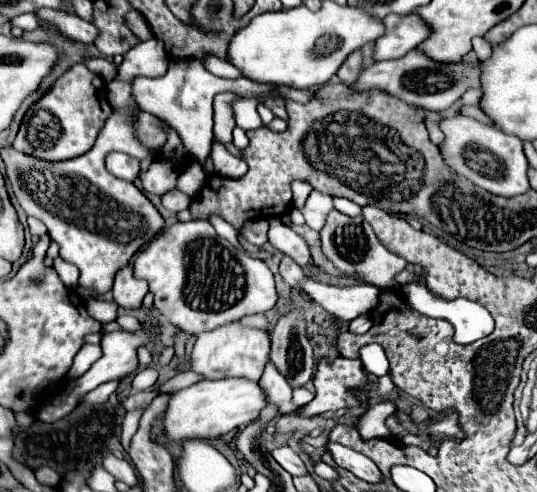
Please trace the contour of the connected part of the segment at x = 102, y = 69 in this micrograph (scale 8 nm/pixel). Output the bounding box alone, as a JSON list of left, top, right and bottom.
[85,58,117,82]

